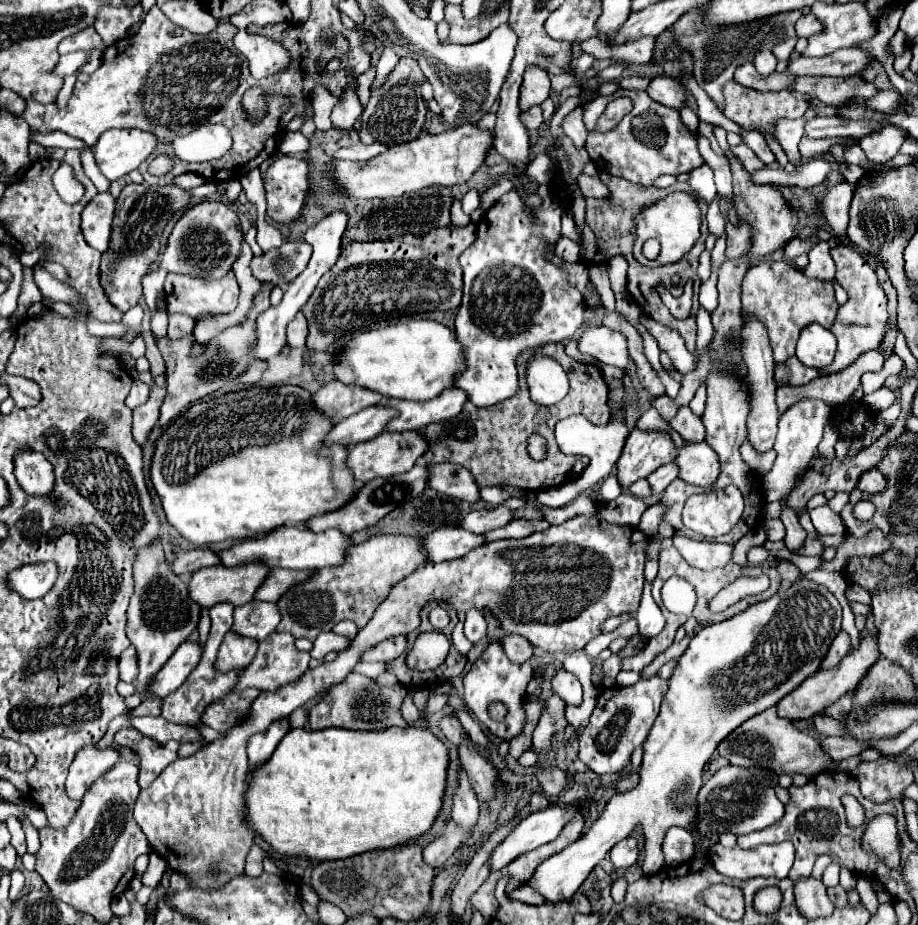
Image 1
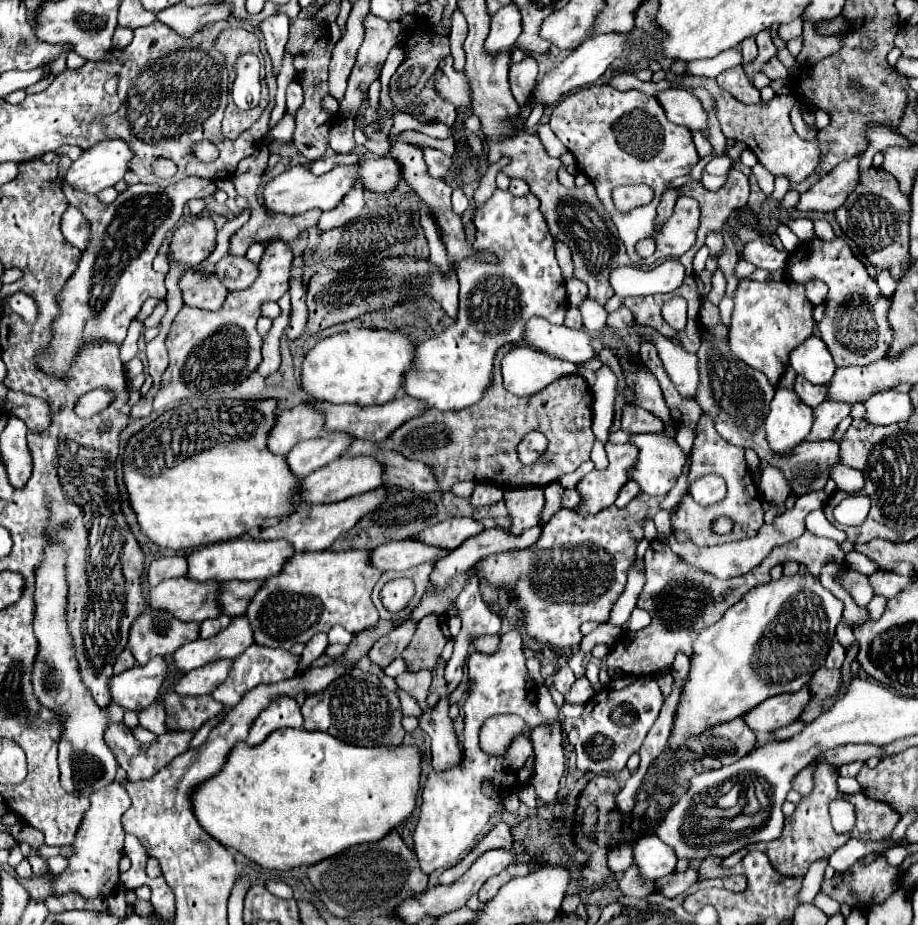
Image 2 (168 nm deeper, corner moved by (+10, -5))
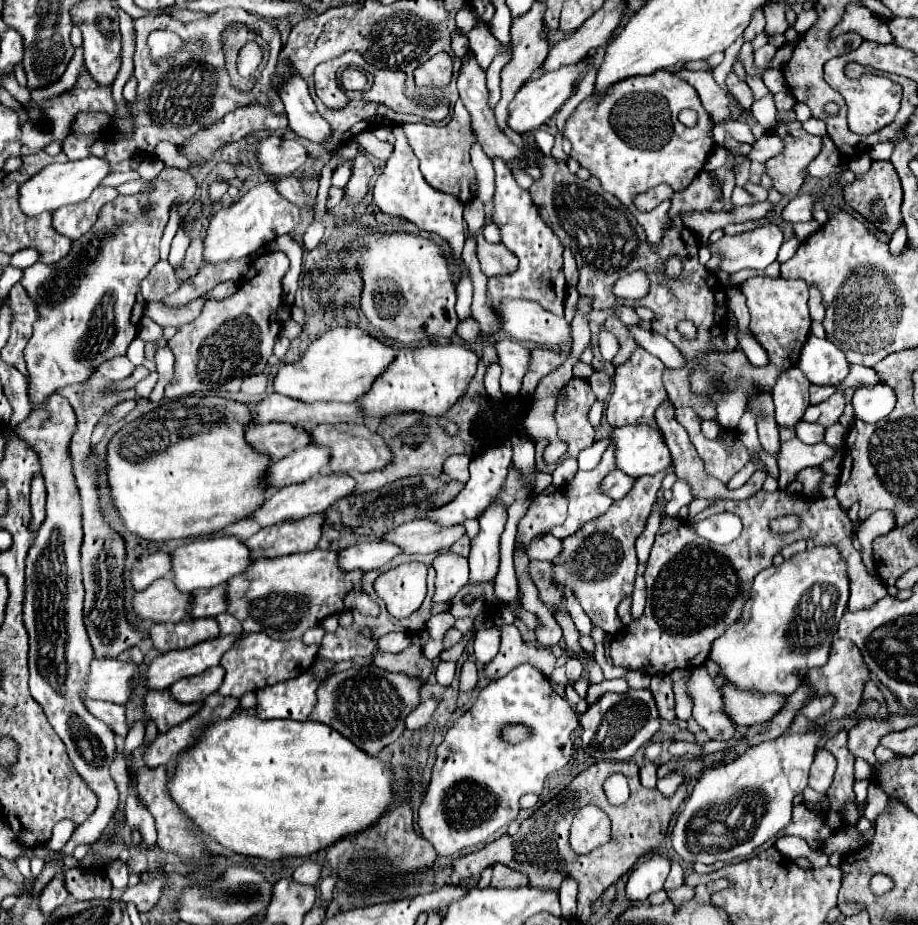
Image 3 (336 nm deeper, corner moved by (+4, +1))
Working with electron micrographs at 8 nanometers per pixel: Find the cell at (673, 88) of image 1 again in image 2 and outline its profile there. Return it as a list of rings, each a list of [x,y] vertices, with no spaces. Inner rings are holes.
[[[664,89],[656,93],[662,109],[666,111],[668,121],[684,125],[688,129],[706,129],[706,113],[702,111],[700,101],[686,89]]]

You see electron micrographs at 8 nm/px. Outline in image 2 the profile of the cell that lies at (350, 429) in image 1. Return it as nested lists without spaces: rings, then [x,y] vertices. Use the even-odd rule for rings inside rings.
[[[322,433],[316,439],[294,445],[294,449],[286,455],[288,465],[296,477],[306,477],[340,457],[346,451],[346,445],[350,445],[348,433]]]

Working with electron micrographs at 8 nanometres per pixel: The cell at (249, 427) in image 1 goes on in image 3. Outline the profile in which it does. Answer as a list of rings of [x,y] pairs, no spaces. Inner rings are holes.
[[[184,397],[176,401],[164,401],[150,413],[126,423],[110,439],[106,451],[110,499],[122,525],[142,539],[186,539],[220,531],[260,507],[266,489],[262,479],[270,459],[260,455],[244,441],[248,423],[248,405],[228,401],[224,397]]]

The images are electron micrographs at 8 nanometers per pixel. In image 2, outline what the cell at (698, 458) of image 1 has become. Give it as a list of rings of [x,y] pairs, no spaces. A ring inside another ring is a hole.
[[[642,433],[642,435],[632,435],[630,443],[634,443],[640,449],[638,455],[638,463],[636,467],[630,471],[630,477],[636,479],[642,487],[642,491],[650,497],[666,497],[668,491],[676,485],[678,477],[684,473],[686,463],[688,463],[688,453],[684,453],[680,449],[680,445],[676,443],[676,439],[666,437],[664,433]]]

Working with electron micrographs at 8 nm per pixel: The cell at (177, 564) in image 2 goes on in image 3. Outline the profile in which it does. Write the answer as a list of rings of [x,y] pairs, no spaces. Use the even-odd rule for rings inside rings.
[[[160,551],[134,561],[134,565],[130,569],[132,587],[136,591],[144,591],[152,581],[156,581],[160,577],[168,577],[170,567],[172,567],[172,563],[170,563],[168,553],[160,553]]]

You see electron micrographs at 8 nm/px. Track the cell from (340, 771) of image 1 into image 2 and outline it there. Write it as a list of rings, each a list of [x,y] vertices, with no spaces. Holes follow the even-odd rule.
[[[278,729],[258,747],[248,747],[246,743],[236,743],[234,749],[230,751],[228,761],[222,767],[222,771],[216,777],[212,777],[210,781],[202,783],[194,791],[194,813],[198,817],[198,823],[204,827],[204,831],[208,835],[212,835],[214,839],[218,839],[222,845],[226,845],[228,849],[240,851],[248,859],[256,861],[260,867],[288,871],[288,869],[294,869],[300,865],[314,865],[318,861],[324,861],[326,857],[334,857],[334,855],[342,853],[342,849],[348,849],[348,847],[354,847],[360,843],[380,841],[392,829],[408,823],[408,819],[412,817],[412,811],[416,809],[420,777],[422,777],[422,753],[418,747],[404,747],[404,745],[398,745],[396,749],[390,749],[388,745],[382,745],[382,747],[358,747],[356,745],[354,747],[344,741],[338,741],[336,737],[330,737],[328,733],[310,733],[306,729]]]

